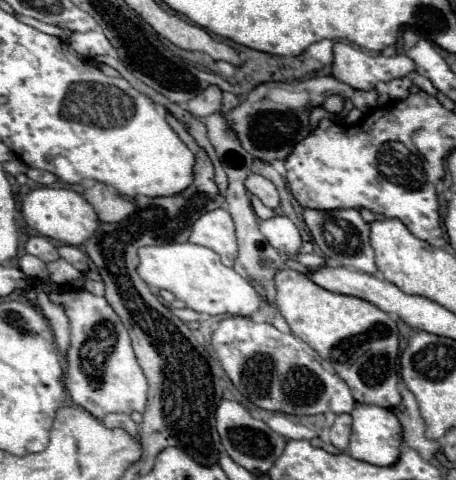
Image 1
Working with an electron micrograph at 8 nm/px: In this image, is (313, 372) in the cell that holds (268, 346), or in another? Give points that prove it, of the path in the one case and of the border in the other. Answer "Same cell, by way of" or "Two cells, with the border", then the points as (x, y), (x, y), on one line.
Same cell, by way of (301, 369), (312, 373)

